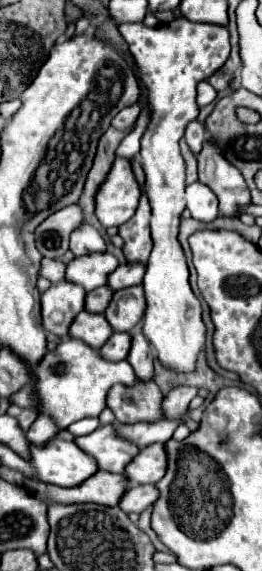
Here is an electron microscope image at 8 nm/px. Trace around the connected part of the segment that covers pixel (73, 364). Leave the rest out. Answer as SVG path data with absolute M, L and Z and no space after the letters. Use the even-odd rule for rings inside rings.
M64 339L56 351L46 353L46 357L36 367L36 389L44 403L44 413L50 413L54 421L66 429L74 421L84 417L98 417L106 407L106 393L114 383L132 385L136 381L132 365L124 361L104 361L98 349L88 347L80 339Z

